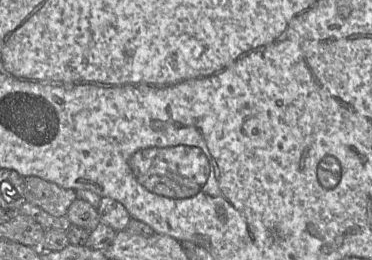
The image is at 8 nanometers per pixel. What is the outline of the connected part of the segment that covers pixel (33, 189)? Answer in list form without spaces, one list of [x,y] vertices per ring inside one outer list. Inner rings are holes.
[[[36,176],[24,177],[26,201],[40,207],[53,217],[65,216],[69,206],[77,198],[73,189],[65,189]]]

